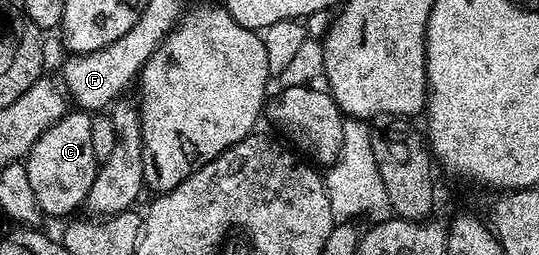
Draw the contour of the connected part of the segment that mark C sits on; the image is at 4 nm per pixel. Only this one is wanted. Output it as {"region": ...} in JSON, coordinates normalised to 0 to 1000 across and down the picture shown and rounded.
{"region":[[[132,427],[61,569],[58,604],[46,627],[46,651],[54,710],[61,722],[69,804],[80,824],[82,847],[130,847],[139,835],[130,827],[160,800],[161,761],[180,667],[171,541],[169,451],[152,427]]]}

